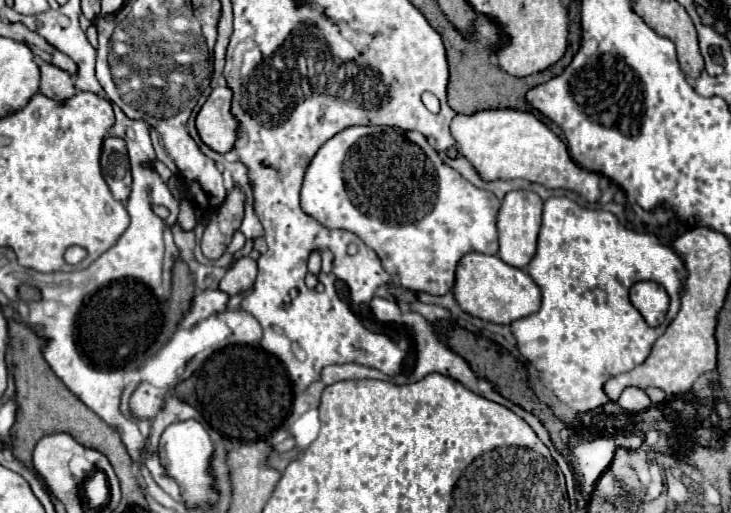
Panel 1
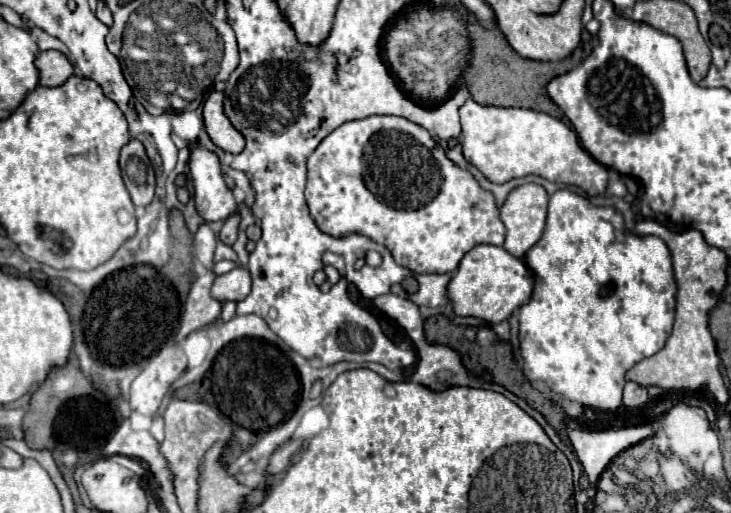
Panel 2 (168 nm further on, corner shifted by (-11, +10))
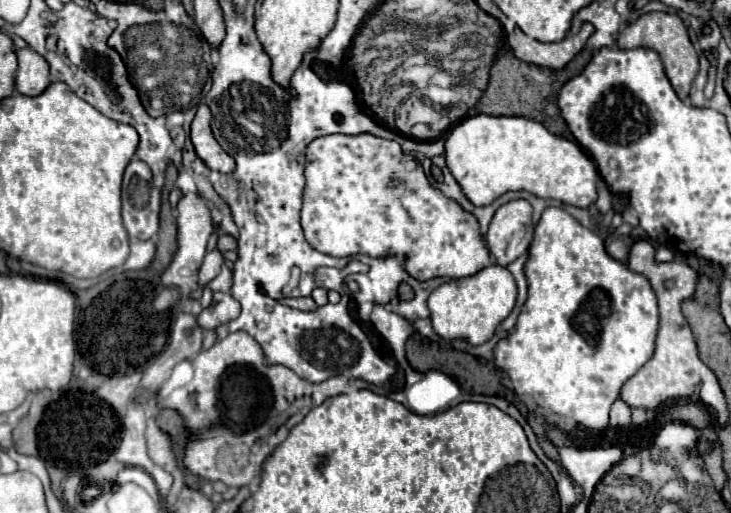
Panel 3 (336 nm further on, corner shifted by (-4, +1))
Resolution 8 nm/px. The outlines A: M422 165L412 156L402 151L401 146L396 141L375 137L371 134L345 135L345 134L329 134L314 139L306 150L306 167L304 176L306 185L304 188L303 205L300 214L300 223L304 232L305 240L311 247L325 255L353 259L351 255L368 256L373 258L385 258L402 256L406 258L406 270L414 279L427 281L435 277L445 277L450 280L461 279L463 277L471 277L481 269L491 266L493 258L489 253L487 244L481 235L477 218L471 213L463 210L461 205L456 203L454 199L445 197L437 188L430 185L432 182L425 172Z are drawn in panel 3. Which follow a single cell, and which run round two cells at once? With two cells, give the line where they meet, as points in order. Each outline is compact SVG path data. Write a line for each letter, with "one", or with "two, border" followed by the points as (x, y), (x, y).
A: one

